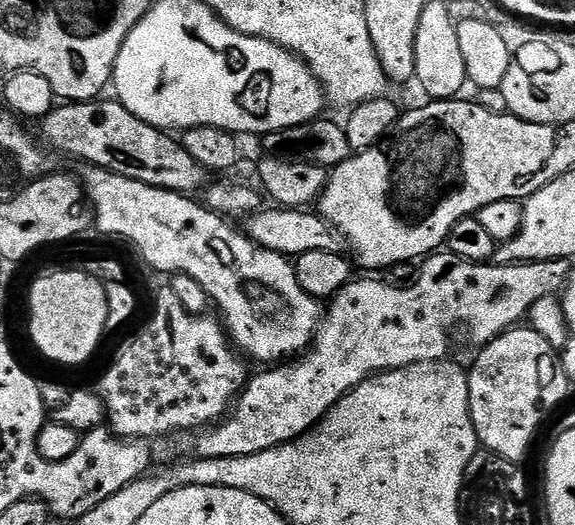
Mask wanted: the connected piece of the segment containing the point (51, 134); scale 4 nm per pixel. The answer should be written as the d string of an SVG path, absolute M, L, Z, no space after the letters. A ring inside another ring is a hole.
M104 100L57 104L39 122L39 140L49 150L52 148L56 153L69 153L85 161L85 166L105 169L150 187L196 195L209 184L208 170L194 163L190 151L186 151L184 144L177 138L176 141L172 138L175 136L138 119L138 115L121 105L119 100Z

